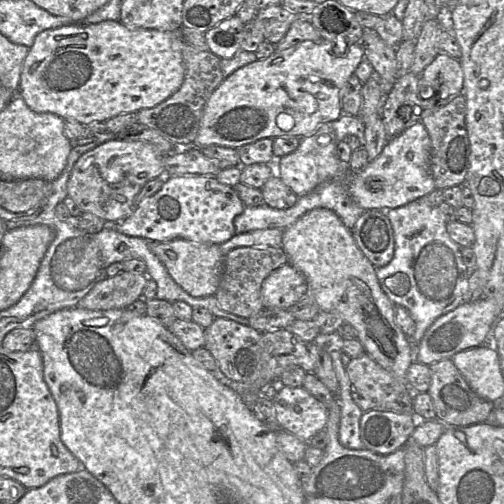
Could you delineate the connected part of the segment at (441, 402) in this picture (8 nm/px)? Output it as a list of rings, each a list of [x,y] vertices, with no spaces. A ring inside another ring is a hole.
[[[441,360],[429,366],[431,383],[427,393],[431,396],[436,419],[446,426],[470,426],[485,423],[493,411],[493,402],[477,395],[451,360]]]

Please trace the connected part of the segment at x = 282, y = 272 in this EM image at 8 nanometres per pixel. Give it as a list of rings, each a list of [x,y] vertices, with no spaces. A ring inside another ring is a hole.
[[[290,263],[274,270],[262,283],[261,299],[264,308],[288,309],[308,295],[304,274]]]

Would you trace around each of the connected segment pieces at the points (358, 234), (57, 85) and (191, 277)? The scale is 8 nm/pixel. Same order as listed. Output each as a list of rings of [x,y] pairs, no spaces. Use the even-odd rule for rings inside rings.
[[[366,210],[351,229],[364,255],[375,268],[386,266],[394,256],[395,239],[391,222],[382,210]]]
[[[102,21],[97,24],[71,23],[38,33],[22,65],[18,95],[27,106],[37,113],[52,113],[64,120],[74,119],[84,126],[92,122],[105,122],[117,115],[127,112],[138,112],[143,108],[151,108],[175,93],[184,80],[184,63],[182,59],[182,37],[180,32],[160,31],[144,28],[130,28],[118,21]]]
[[[184,239],[149,241],[150,250],[164,264],[173,280],[192,297],[214,296],[223,273],[224,256],[214,243],[196,243]]]

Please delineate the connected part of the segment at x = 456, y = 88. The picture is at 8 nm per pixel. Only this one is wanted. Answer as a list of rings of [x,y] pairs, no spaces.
[[[440,52],[419,75],[419,86],[431,86],[434,94],[420,101],[423,110],[440,108],[462,94],[464,73],[459,60]]]

